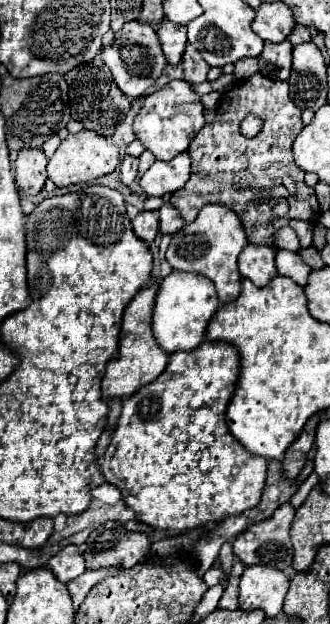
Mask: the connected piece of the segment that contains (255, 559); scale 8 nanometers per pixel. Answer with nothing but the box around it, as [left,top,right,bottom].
[232,503,296,571]

